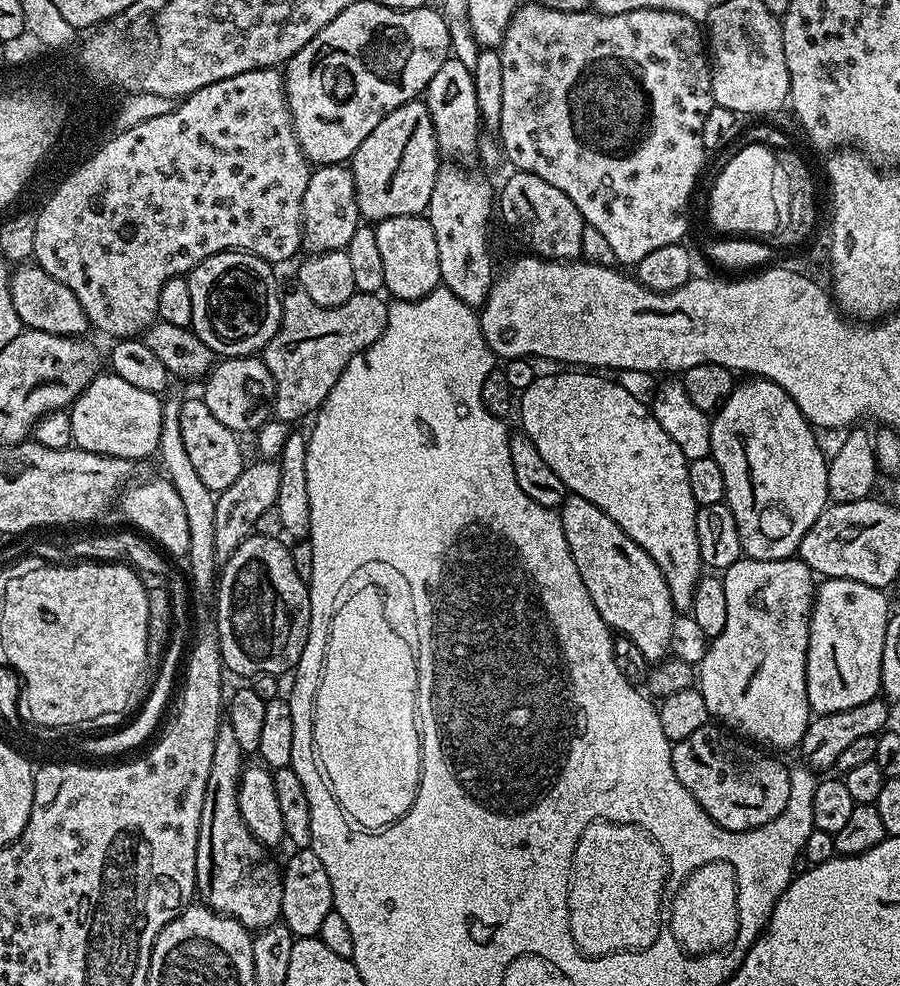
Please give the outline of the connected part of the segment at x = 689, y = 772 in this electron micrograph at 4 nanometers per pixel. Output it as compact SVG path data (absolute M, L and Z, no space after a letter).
M712 722L704 724L702 730L694 730L690 738L672 745L672 765L678 782L694 794L698 807L706 810L726 832L757 828L786 810L792 778L789 769L784 769L774 757Z

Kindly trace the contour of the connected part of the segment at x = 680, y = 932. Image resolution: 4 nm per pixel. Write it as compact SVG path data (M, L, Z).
M716 856L716 861L698 866L687 879L688 888L682 889L673 898L672 905L670 905L670 900L666 908L666 926L660 927L654 933L654 938L656 940L672 940L672 944L676 944L676 948L680 948L680 956L684 956L684 960L704 960L704 956L724 956L724 952L732 952L732 948L736 948L736 936L740 936L740 868L736 868L736 864L732 864L732 860L720 860L720 856Z

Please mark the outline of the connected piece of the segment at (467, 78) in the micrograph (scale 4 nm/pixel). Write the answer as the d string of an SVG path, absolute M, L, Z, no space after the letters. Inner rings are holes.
M449 58L438 66L434 78L430 78L422 93L424 105L430 110L430 122L434 122L436 145L452 162L468 162L477 155L482 135L482 121L478 110L478 94L474 94L472 69L462 66L455 58Z

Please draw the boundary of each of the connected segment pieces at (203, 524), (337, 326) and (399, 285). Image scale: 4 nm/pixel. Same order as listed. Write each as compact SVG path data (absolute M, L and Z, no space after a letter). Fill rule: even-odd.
M163 401L162 410L162 434L158 438L158 446L155 455L160 456L160 464L164 467L163 475L178 490L178 498L182 498L182 507L186 513L186 523L190 529L190 546L186 563L192 567L192 578L190 584L202 595L211 597L214 592L214 568L212 564L216 560L214 550L214 510L216 509L216 496L207 486L203 485L202 478L194 471L194 466L190 462L190 457L186 455L186 445L182 443L182 429L178 423L181 401ZM196 587L196 588L195 588Z
M299 286L293 287L293 292L283 293L283 312L276 336L270 338L270 342L262 349L262 359L270 370L272 381L276 387L272 410L275 419L295 422L303 416L311 417L319 412L320 407L326 402L330 390L338 382L342 370L350 362L350 358L359 356L386 330L386 318L388 317L388 304L380 301L381 298L374 292L356 292L342 306L323 308L315 304Z
M423 215L386 218L375 225L375 230L378 238L378 251L382 254L382 267L386 273L384 288L386 292L389 292L389 297L397 300L420 300L434 289L441 287L438 245L434 238L434 230L430 230L428 219Z

